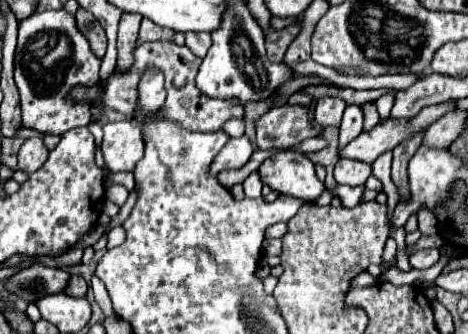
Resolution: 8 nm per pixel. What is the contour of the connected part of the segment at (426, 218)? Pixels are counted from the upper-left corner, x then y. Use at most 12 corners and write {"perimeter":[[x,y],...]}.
{"perimeter":[[426,207],[418,211],[422,235],[436,233],[436,217]]}

